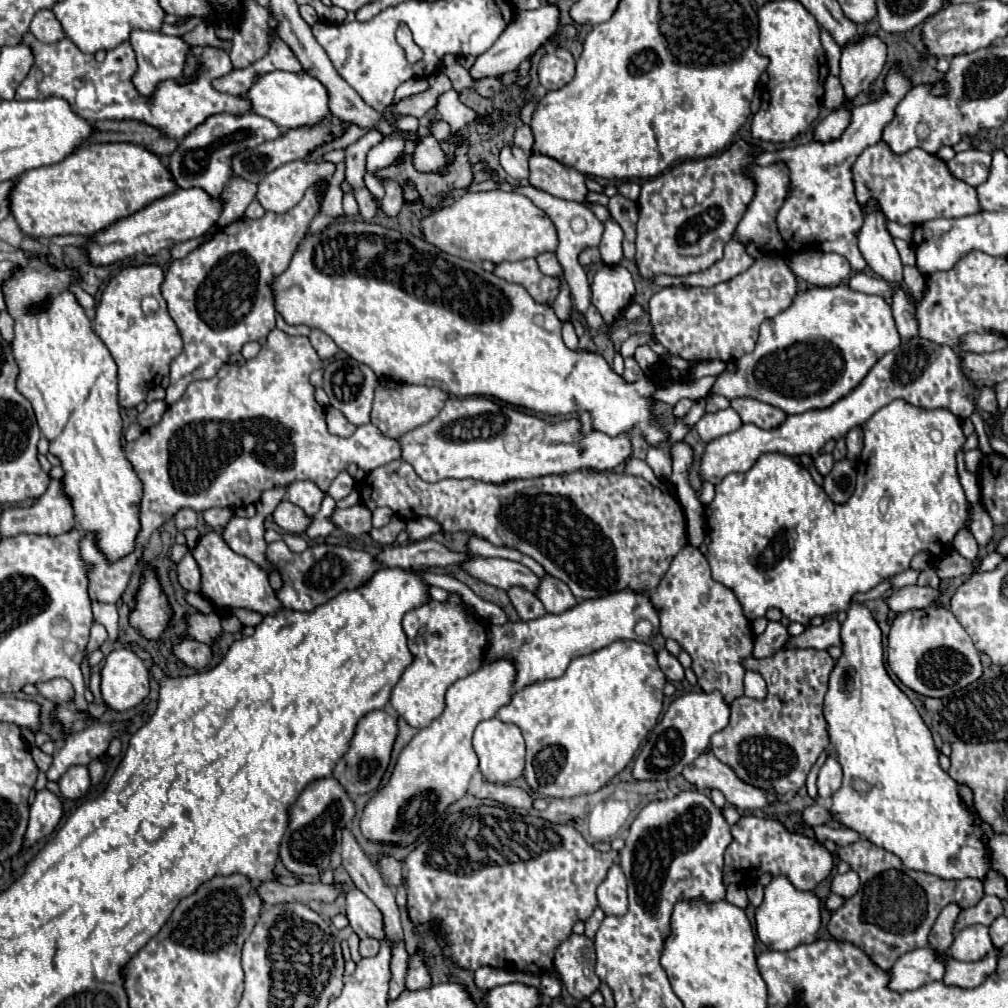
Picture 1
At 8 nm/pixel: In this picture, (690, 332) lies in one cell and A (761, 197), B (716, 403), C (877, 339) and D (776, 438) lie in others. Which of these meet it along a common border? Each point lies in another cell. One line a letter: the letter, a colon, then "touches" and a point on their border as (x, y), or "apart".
A: touches (774, 254)
B: apart
C: touches (761, 324)
D: apart

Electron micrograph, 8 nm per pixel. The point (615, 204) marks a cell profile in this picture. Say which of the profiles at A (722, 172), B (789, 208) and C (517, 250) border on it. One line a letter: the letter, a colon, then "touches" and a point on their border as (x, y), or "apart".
A: touches (636, 230)
B: apart
C: apart

